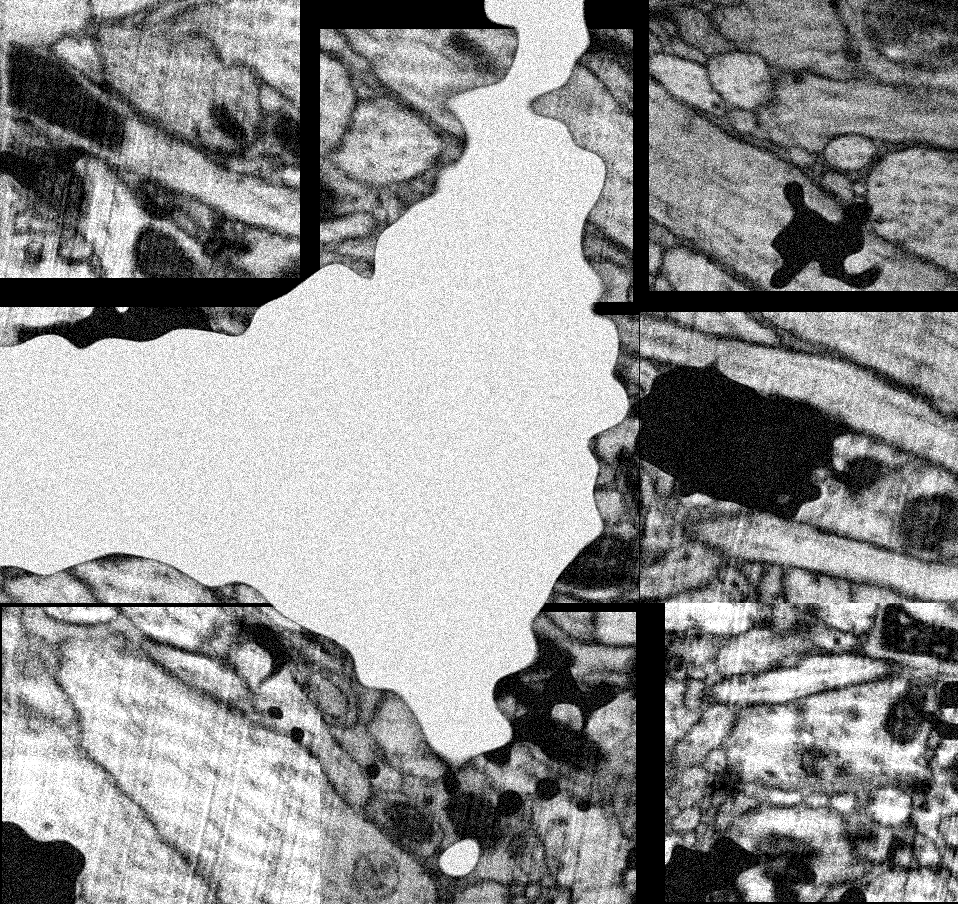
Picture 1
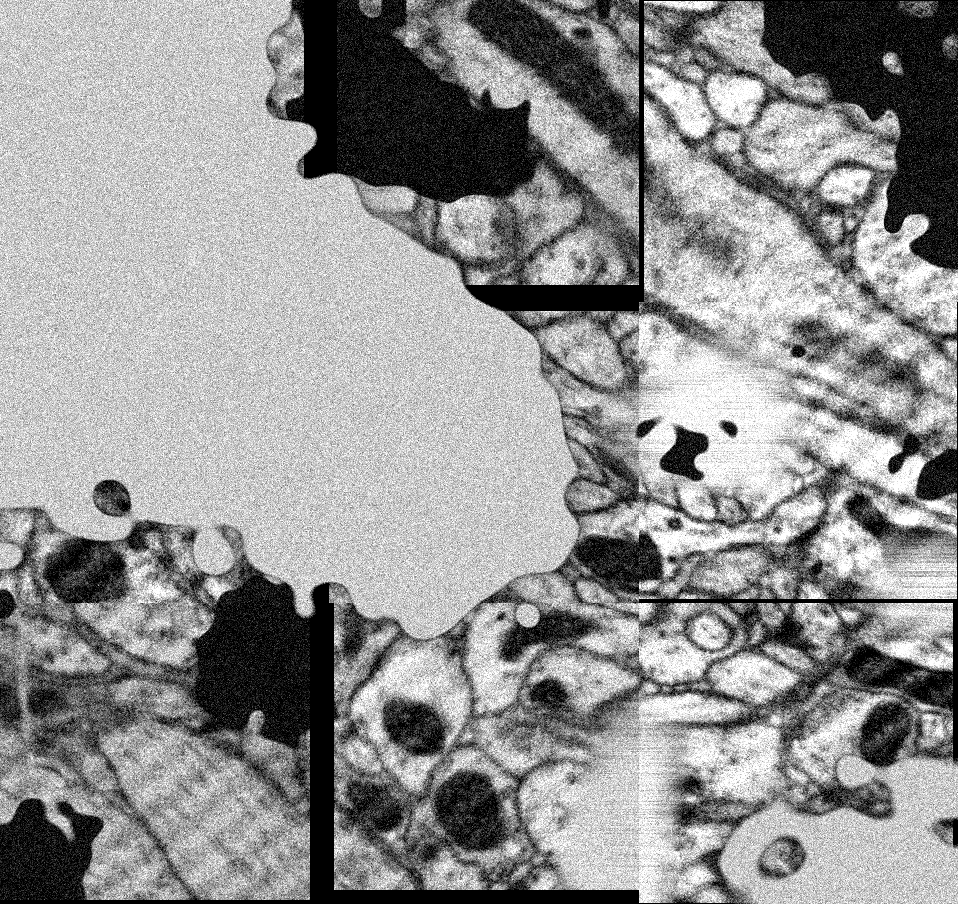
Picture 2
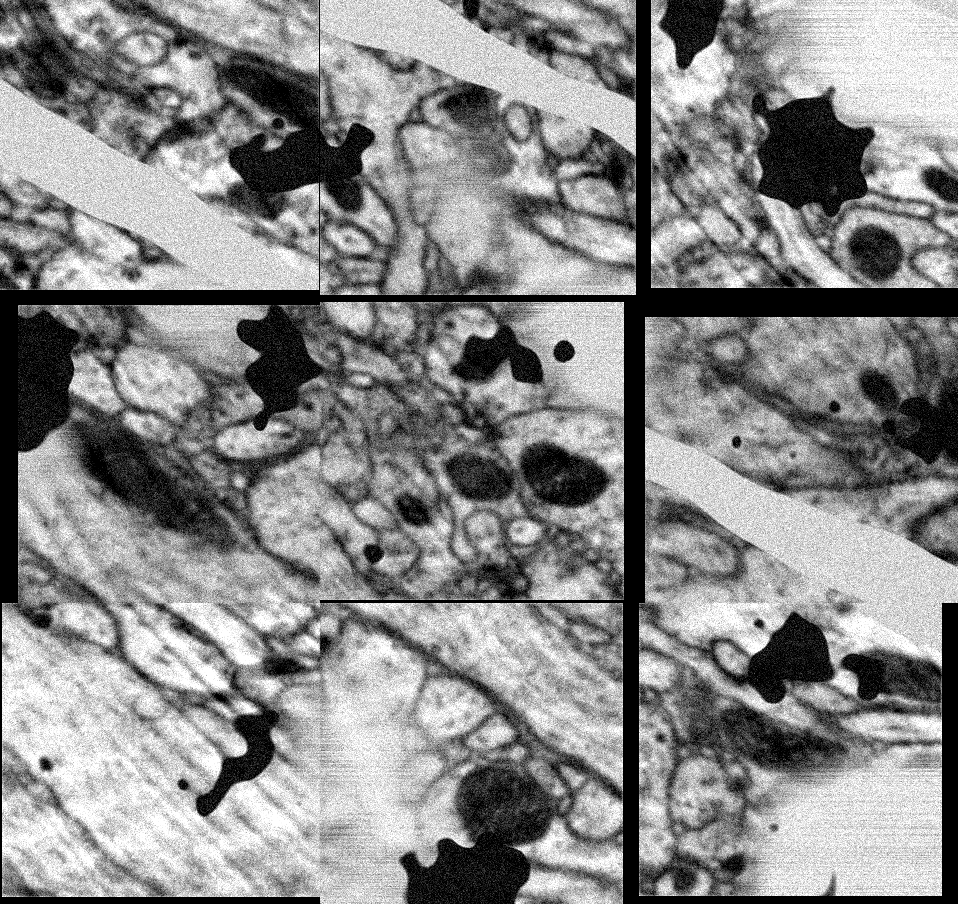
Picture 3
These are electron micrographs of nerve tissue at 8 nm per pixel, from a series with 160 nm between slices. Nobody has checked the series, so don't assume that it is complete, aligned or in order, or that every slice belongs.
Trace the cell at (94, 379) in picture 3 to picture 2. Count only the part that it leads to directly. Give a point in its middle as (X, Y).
(687, 103)

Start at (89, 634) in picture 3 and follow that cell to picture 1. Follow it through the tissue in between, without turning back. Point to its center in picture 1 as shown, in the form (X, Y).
(58, 596)

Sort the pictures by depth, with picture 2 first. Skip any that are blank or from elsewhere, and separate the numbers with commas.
2, 1, 3

